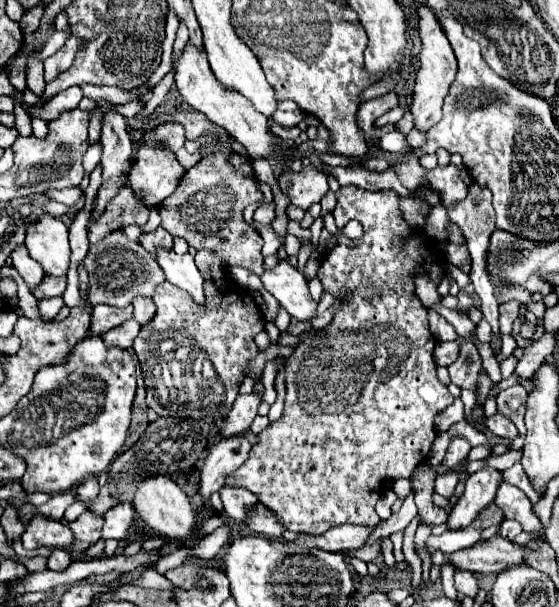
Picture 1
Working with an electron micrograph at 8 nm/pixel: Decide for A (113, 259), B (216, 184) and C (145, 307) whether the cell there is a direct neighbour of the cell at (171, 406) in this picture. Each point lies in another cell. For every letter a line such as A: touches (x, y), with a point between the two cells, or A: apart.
A: touches (157, 286)
B: touches (215, 254)
C: touches (154, 313)

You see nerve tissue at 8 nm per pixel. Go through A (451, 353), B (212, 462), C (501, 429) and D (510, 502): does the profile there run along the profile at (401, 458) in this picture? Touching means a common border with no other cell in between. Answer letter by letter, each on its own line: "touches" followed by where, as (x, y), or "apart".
A: touches (433, 356)
B: touches (239, 466)
C: apart
D: apart

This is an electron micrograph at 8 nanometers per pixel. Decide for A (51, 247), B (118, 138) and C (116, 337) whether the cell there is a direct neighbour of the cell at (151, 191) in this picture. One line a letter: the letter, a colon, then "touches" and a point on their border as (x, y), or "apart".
A: apart
B: touches (127, 173)
C: apart

